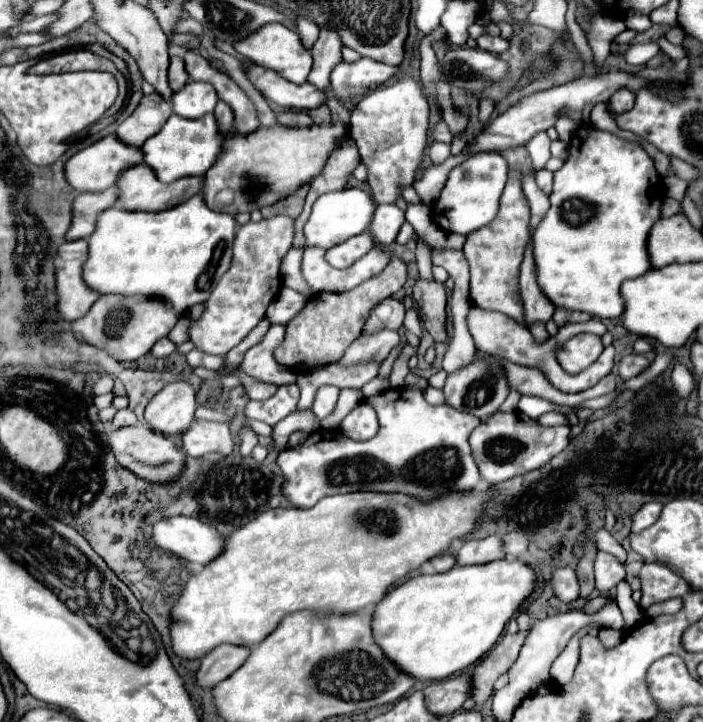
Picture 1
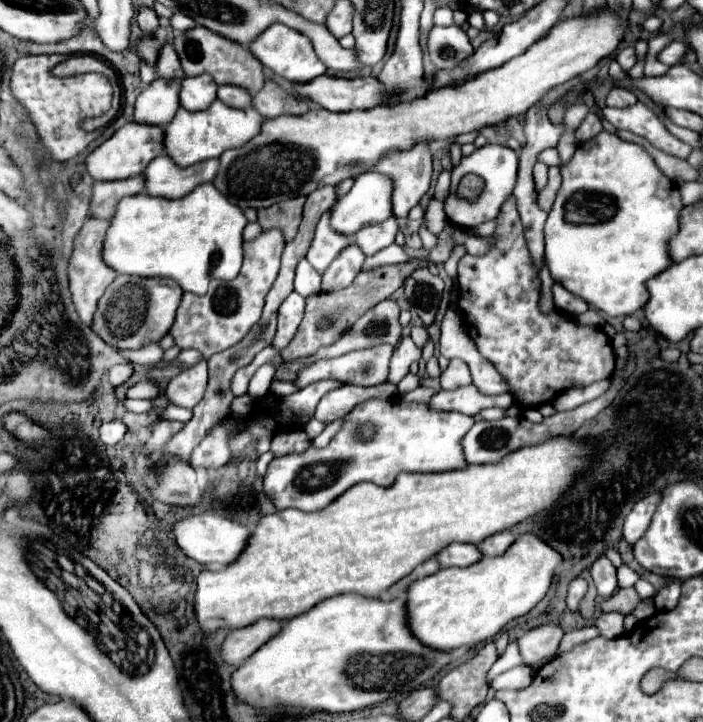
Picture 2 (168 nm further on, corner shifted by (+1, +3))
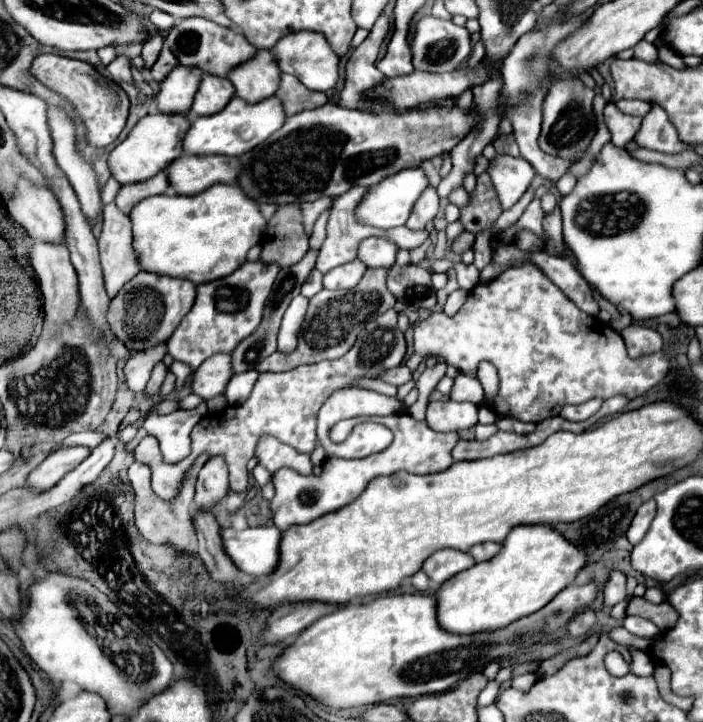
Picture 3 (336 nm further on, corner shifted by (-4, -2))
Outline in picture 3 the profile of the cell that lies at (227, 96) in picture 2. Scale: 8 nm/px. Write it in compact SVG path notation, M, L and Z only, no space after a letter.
M259 51L251 63L235 67L229 81L235 87L235 95L247 103L259 103L271 97L279 87L279 67L271 51Z

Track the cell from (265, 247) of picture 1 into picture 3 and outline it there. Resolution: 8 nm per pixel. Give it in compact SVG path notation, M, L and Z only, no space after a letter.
M247 261L235 273L199 285L191 311L183 317L183 321L167 341L167 353L175 361L189 363L191 369L197 369L215 353L233 353L233 349L261 325L265 301L279 271L281 269L277 263Z

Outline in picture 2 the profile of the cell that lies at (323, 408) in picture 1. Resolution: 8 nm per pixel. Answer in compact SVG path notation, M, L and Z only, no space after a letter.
M384 382L375 386L354 386L354 384L344 384L338 390L330 390L328 394L322 396L314 418L330 424L342 416L346 416L356 404L363 403L372 398L392 398L396 396L396 386L392 382Z

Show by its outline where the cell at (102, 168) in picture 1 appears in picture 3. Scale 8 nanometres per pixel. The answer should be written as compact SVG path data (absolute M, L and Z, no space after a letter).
M149 113L145 115L127 135L123 143L119 143L107 159L111 177L115 177L121 185L137 183L143 179L149 179L163 171L173 159L181 155L181 143L183 135L189 127L189 119L183 115L163 115L163 113Z

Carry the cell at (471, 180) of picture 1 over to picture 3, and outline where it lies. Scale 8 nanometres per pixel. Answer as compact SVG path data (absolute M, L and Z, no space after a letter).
M497 155L493 161L489 161L487 173L495 185L503 209L511 209L523 197L535 177L535 169L523 157L511 155Z

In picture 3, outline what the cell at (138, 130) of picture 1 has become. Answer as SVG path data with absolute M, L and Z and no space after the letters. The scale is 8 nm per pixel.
M175 67L175 71L161 81L161 91L155 97L157 109L171 115L187 115L201 77L203 73L197 67Z

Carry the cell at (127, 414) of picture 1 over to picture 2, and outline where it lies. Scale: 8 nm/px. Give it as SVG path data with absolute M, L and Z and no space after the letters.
M114 420L114 422L106 422L100 426L100 440L106 446L114 446L122 440L122 436L126 434L126 424L122 420Z

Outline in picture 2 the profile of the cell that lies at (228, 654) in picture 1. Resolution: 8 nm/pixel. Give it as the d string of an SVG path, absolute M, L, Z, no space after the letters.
M260 618L254 626L244 626L242 630L232 630L222 644L222 658L228 664L244 664L262 644L266 644L286 622L274 622L274 618Z

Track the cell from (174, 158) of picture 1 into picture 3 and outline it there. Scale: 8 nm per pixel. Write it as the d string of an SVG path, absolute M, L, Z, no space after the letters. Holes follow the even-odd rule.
M233 97L227 107L215 115L207 117L195 117L191 121L189 131L183 137L183 151L187 155L229 155L229 157L239 157L253 147L261 145L269 135L273 135L281 125L285 123L283 107L279 99L269 97L259 103L245 103L239 97ZM199 149L209 149L209 151L199 151Z

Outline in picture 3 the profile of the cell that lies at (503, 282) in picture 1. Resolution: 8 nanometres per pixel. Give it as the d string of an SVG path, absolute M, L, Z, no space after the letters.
M537 265L513 267L493 281L477 281L459 313L455 313L453 317L431 313L425 321L417 323L413 357L421 359L429 355L443 357L445 363L457 367L461 373L467 375L475 375L475 367L479 365L479 361L493 363L501 379L499 395L493 403L493 409L497 411L497 415L515 417L519 421L531 423L555 417L561 411L557 407L563 407L567 403L577 405L593 397L607 399L619 393L635 399L655 387L669 371L669 363L663 351L643 359L629 359L623 337L607 323L601 323L599 319L579 311L577 305L567 299Z

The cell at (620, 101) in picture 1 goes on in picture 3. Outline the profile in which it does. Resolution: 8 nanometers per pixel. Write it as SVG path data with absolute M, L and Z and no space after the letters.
M621 99L615 103L623 113L627 115L637 115L637 117L645 117L647 111L651 109L651 103L641 101L641 99Z

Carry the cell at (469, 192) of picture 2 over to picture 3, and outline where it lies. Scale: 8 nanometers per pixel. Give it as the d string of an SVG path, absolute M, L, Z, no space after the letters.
M487 173L479 175L475 191L469 193L469 203L461 209L459 223L467 231L477 233L477 231L489 227L501 213L503 213L503 209L499 207L499 201L497 201L489 175Z

